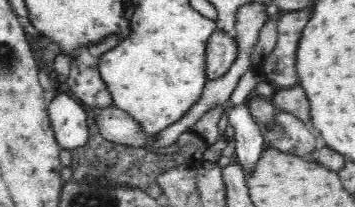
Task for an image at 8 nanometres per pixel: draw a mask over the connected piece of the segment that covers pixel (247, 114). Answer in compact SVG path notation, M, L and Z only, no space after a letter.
M245 102L228 109L228 123L229 131L235 138L235 156L244 171L251 171L267 148L259 124Z

